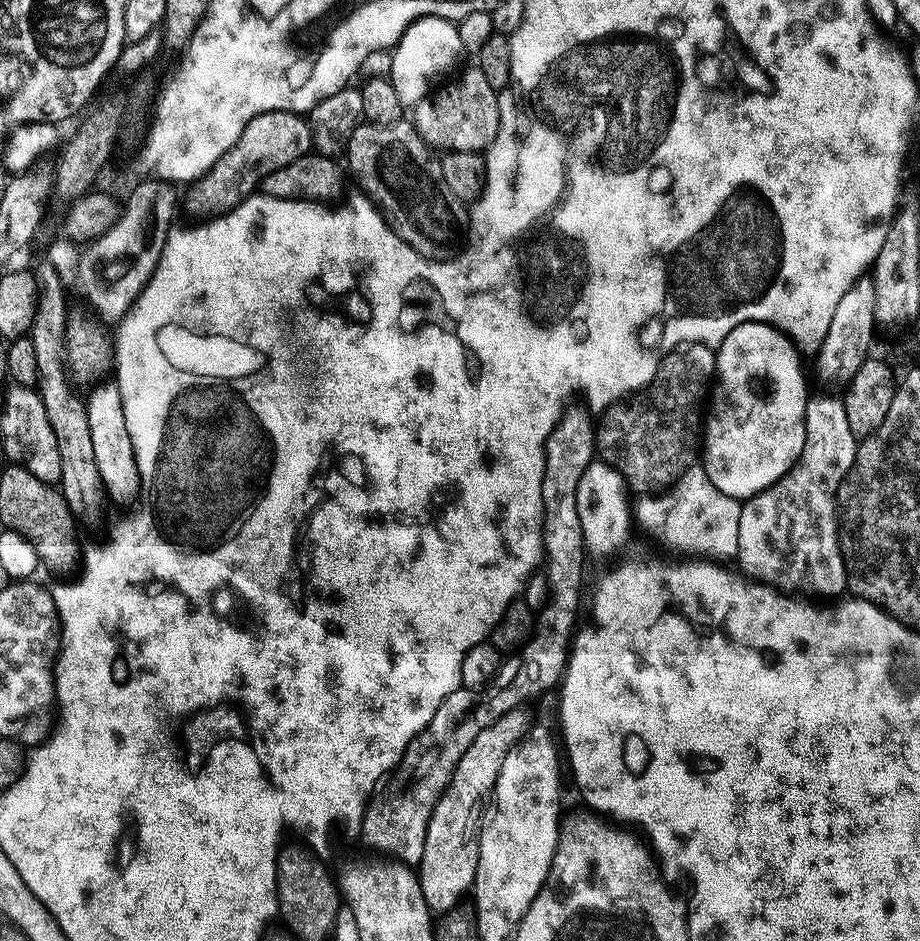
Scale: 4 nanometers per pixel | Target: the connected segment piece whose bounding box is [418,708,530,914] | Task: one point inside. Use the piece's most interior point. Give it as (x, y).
(447, 870)

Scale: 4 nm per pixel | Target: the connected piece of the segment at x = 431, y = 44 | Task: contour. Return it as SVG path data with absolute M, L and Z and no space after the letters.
M421 16L419 20L415 20L400 35L400 41L394 45L394 51L391 53L393 56L390 79L394 90L398 90L400 101L405 106L419 104L429 95L439 76L449 75L447 72L459 62L463 52L462 38L458 38L458 30L453 21L443 20L440 16Z

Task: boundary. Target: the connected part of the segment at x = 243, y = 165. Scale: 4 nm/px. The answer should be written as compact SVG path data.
M267 112L246 122L246 130L238 134L238 142L210 166L206 175L191 185L192 196L200 204L209 204L212 210L233 208L241 200L257 191L258 183L266 174L290 166L298 158L309 155L314 148L314 128L299 112Z

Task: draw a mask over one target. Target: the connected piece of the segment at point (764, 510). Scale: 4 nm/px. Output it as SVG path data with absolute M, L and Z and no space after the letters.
M809 395L804 411L802 454L781 480L743 501L738 530L741 573L780 590L832 596L828 598L837 597L834 595L847 589L848 579L840 553L838 493L852 468L857 443L850 422L846 422L843 399L839 395Z

